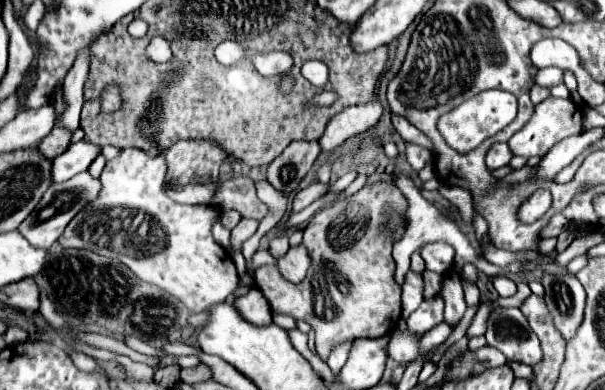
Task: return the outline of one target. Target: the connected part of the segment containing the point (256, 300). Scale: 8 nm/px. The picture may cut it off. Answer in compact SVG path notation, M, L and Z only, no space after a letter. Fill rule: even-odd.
M252 288L246 296L238 298L234 302L234 306L238 308L238 312L252 324L258 324L258 326L266 326L272 322L272 314L270 314L270 304L268 300L262 296L260 290Z

